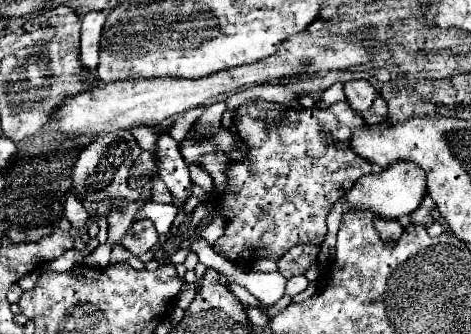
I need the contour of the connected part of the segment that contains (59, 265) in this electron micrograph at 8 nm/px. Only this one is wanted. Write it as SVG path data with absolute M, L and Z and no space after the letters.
M71 249L71 251L63 253L59 259L51 261L47 269L49 269L49 271L69 271L71 267L75 267L75 265L79 265L79 263L83 263L83 253L77 251L77 249Z

